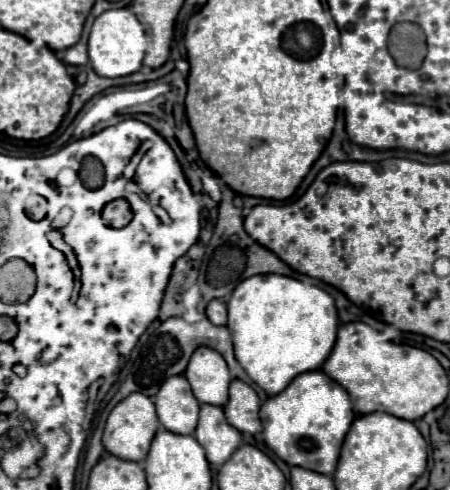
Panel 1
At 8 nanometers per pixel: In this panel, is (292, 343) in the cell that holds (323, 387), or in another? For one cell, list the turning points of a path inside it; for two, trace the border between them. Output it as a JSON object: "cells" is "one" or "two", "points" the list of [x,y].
{"cells":"two","points":[[268,397],[276,396],[283,392],[299,374],[322,369]]}

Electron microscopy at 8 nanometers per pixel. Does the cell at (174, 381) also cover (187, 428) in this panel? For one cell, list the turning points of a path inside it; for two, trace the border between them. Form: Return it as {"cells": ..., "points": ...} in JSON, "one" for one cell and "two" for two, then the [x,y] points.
{"cells":"one","points":[[181,425]]}

